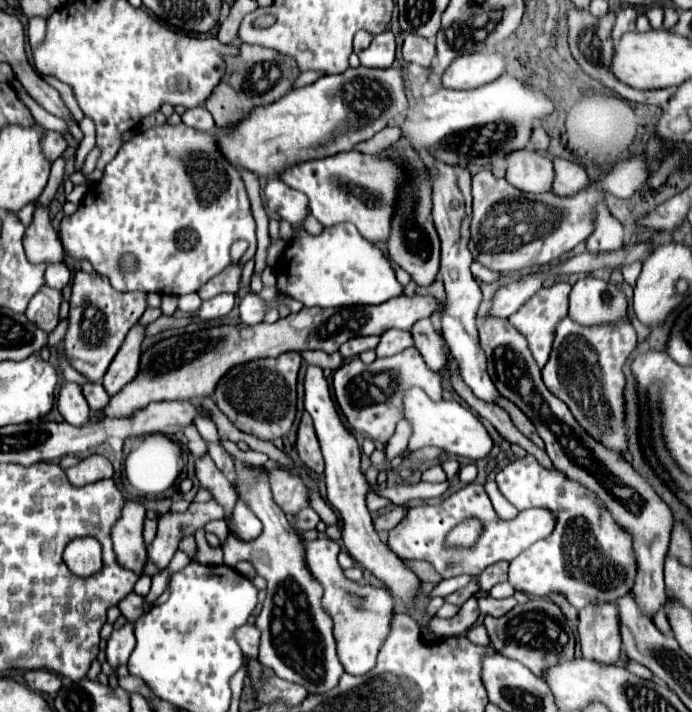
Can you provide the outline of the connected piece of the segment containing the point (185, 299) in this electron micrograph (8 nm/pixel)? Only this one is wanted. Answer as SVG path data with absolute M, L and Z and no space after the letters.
M188 293L188 295L182 295L180 297L180 305L178 307L184 313L194 313L194 311L200 309L200 303L202 303L202 299L198 297L198 293Z

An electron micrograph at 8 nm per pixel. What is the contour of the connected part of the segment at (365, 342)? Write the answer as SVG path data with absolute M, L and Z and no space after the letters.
M372 335L372 337L354 337L350 341L346 341L342 347L340 347L340 353L346 357L346 359L352 359L356 355L360 355L362 351L366 349L376 349L380 337Z

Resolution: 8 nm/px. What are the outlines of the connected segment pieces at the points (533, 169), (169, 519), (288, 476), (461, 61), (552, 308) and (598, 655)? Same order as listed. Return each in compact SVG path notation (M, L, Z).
M518 149L506 155L506 181L522 191L548 191L552 177L554 167L544 153Z
M216 501L190 503L190 507L184 513L168 511L160 515L156 539L148 545L150 561L156 563L160 569L166 569L182 537L194 535L198 529L204 529L208 521L214 521L214 519L224 519L222 507Z
M284 467L270 469L266 471L266 475L270 479L272 497L286 515L298 515L302 507L310 505L308 501L310 489L306 487L300 475L294 475L290 469L284 469Z
M480 51L458 57L442 73L442 87L446 89L476 89L498 79L504 73L506 61L498 51Z
M566 283L540 289L514 315L510 315L510 323L514 327L518 327L520 333L528 339L530 351L532 351L532 355L534 355L534 359L536 359L536 363L540 367L544 367L548 357L550 357L554 335L556 335L556 325L568 315L568 295L570 295L570 289L572 287L566 285Z
M614 603L588 605L580 609L578 633L582 655L600 665L616 665L620 657L618 607Z

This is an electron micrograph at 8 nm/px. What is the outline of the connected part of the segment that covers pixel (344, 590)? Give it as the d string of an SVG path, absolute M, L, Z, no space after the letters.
M308 541L306 561L312 575L322 583L324 597L322 605L334 621L334 637L338 643L338 657L350 675L366 675L376 665L376 655L380 653L394 617L394 599L384 587L360 585L344 577L342 567L336 561L336 551L340 551L336 541Z

